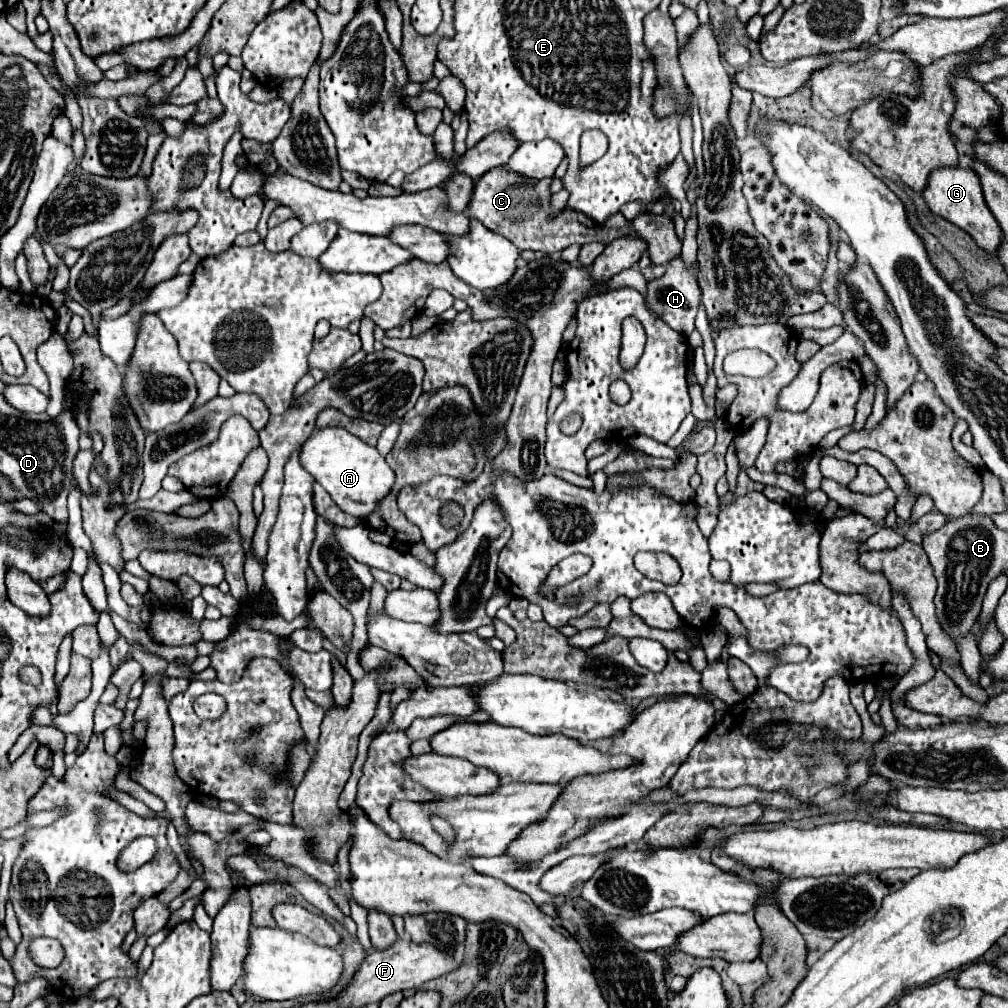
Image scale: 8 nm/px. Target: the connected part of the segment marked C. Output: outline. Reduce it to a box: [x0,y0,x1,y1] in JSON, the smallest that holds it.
[466,168,632,254]

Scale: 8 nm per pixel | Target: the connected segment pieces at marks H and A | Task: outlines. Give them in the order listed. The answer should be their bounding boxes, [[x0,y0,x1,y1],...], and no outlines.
[[646,258,700,336],[300,428,396,520]]

